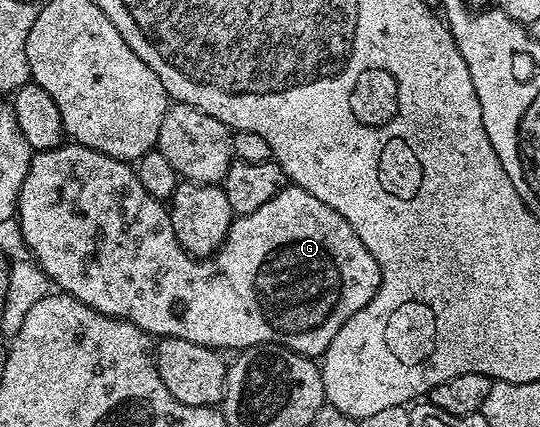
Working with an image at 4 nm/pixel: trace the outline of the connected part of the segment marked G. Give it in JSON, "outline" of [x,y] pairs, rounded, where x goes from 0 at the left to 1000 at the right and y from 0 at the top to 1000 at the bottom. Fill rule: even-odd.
{"outline":[[[137,330],[119,333],[107,344],[89,354],[67,354],[59,361],[54,405],[46,405],[46,424],[39,433],[35,454],[35,480],[31,487],[31,515],[37,543],[44,550],[46,574],[57,585],[57,604],[81,635],[96,665],[111,684],[143,696],[157,714],[180,724],[180,733],[198,738],[204,747],[230,747],[281,789],[328,789],[343,799],[357,799],[374,813],[485,813],[507,808],[511,813],[533,813],[554,831],[570,836],[596,836],[609,817],[617,789],[624,789],[624,770],[654,742],[698,686],[702,674],[702,623],[691,611],[691,593],[669,574],[669,555],[654,546],[654,527],[624,499],[624,489],[609,489],[602,471],[587,471],[580,452],[565,452],[565,443],[544,433],[524,440],[506,471],[491,471],[483,489],[469,489],[469,499],[441,506],[430,520],[424,546],[404,588],[389,602],[363,602],[346,590],[328,564],[328,555],[317,534],[317,496],[306,482],[304,468],[287,466],[261,436],[248,389],[233,372],[202,368],[194,358],[180,358],[180,349],[165,349],[157,340]]]}

